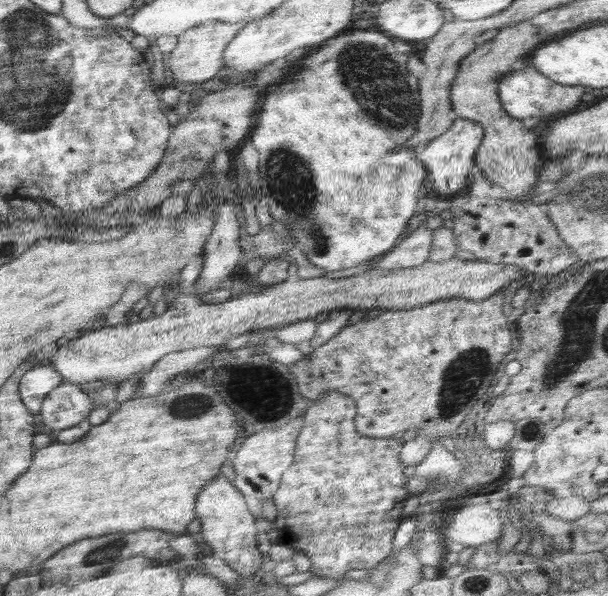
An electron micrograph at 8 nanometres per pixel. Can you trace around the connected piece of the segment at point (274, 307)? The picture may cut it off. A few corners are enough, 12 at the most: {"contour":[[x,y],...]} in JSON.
{"contour":[[454,257],[349,278],[283,278],[218,305],[82,331],[47,364],[70,384],[140,378],[342,307],[482,301],[518,265]]}

